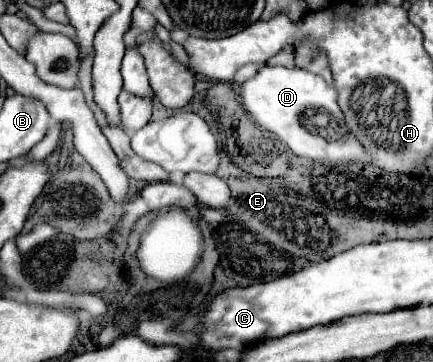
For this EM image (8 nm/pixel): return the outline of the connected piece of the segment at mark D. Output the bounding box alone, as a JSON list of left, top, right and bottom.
[241,65,371,165]

